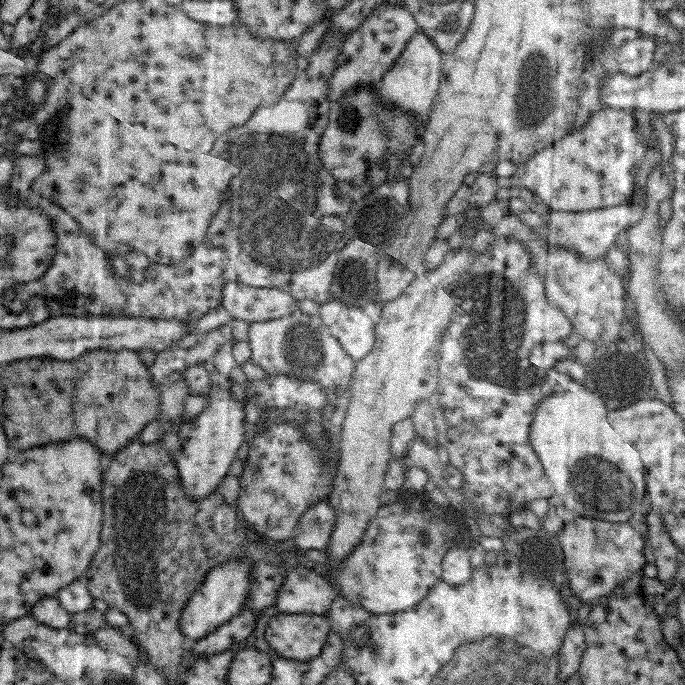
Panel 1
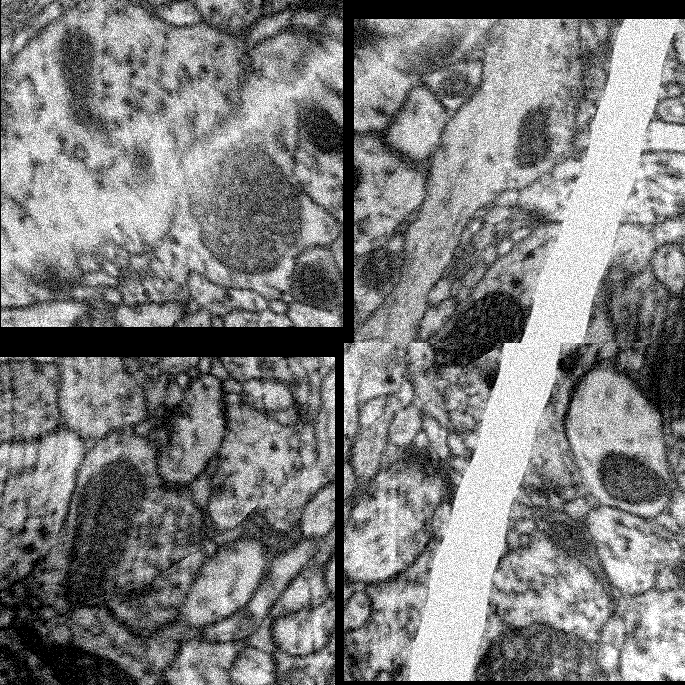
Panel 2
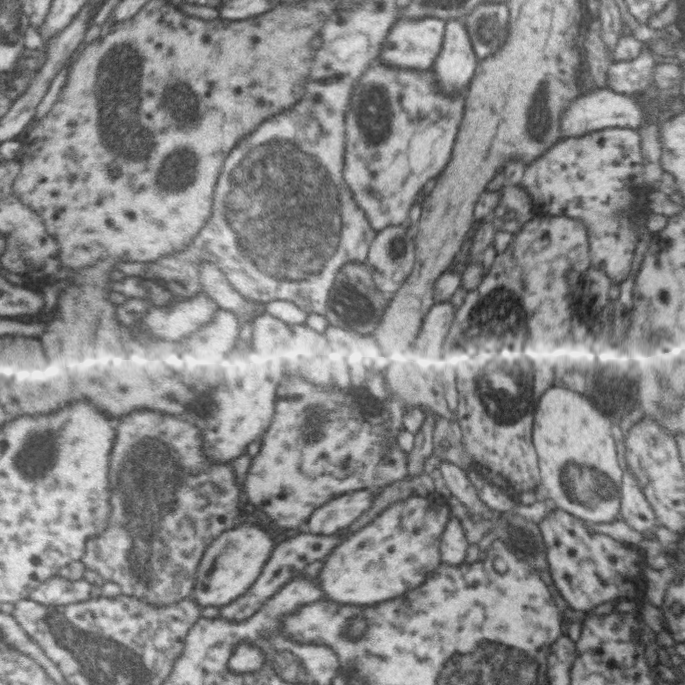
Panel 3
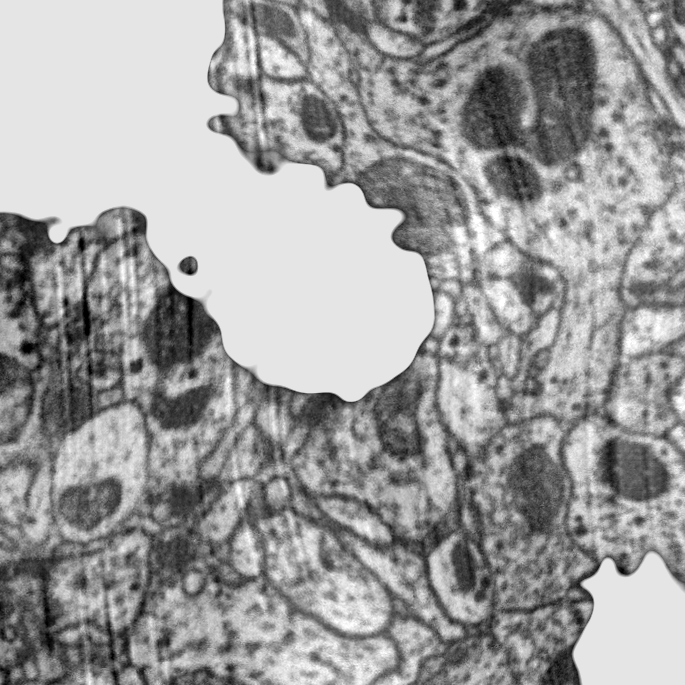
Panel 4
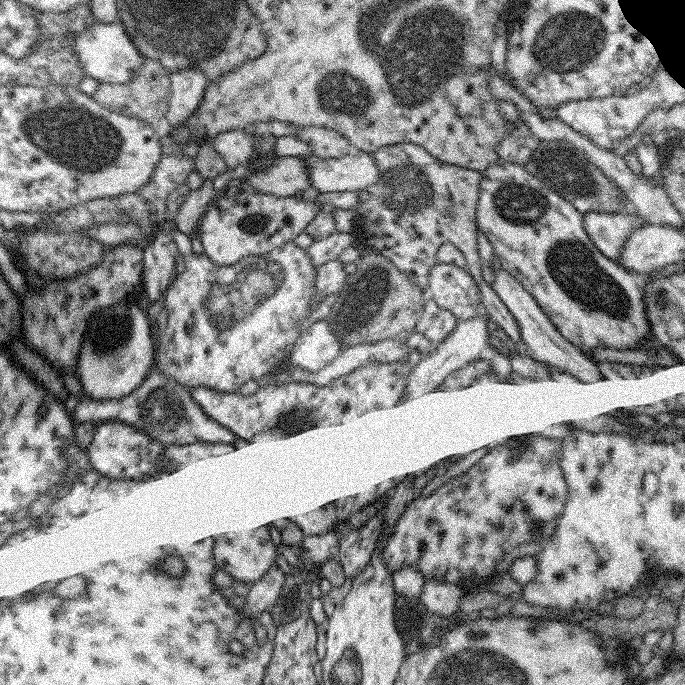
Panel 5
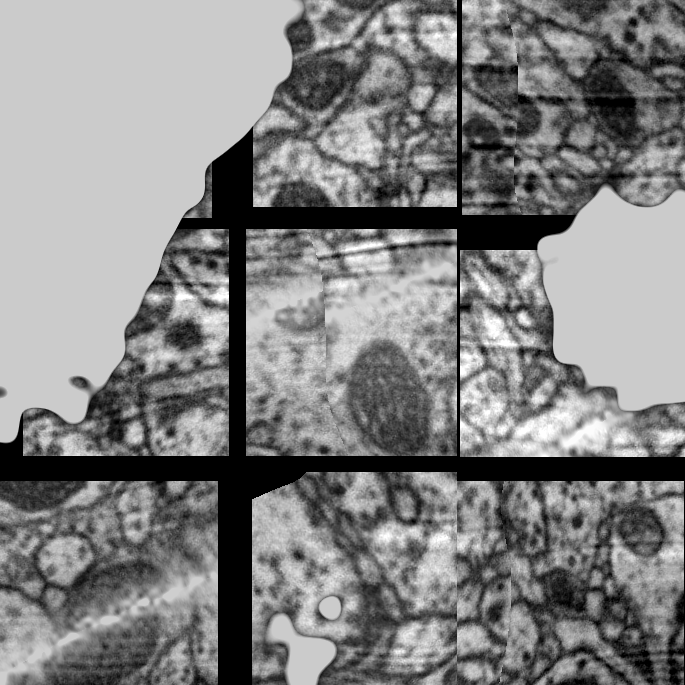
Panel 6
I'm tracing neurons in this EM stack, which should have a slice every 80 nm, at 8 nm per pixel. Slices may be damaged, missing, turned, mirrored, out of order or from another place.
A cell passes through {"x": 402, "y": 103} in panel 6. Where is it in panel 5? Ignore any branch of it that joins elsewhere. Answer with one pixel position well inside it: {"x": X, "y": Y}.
{"x": 608, "y": 122}

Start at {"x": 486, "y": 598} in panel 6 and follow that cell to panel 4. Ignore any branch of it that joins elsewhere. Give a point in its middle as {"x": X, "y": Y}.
{"x": 246, "y": 556}

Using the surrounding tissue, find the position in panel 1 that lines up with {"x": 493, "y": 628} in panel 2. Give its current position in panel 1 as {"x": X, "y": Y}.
{"x": 448, "y": 651}

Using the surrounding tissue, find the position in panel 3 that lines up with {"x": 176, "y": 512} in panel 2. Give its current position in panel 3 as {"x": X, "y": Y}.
{"x": 215, "y": 494}

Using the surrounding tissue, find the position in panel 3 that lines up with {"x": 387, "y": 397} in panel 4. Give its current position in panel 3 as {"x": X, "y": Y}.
{"x": 329, "y": 410}

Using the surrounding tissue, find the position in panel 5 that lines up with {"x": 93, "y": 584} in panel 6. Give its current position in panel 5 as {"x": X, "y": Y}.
{"x": 144, "y": 38}

